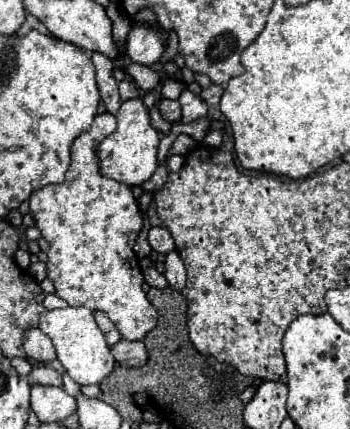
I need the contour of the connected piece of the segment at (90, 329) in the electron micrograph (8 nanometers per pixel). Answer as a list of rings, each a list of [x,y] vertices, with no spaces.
[[[77,306],[77,308],[61,308],[61,310],[49,310],[47,314],[43,314],[39,318],[39,330],[45,332],[55,348],[57,348],[57,360],[65,366],[67,374],[79,384],[99,384],[105,376],[111,374],[113,366],[115,366],[115,358],[111,354],[109,344],[105,342],[103,332],[99,330],[93,312],[85,306]]]

